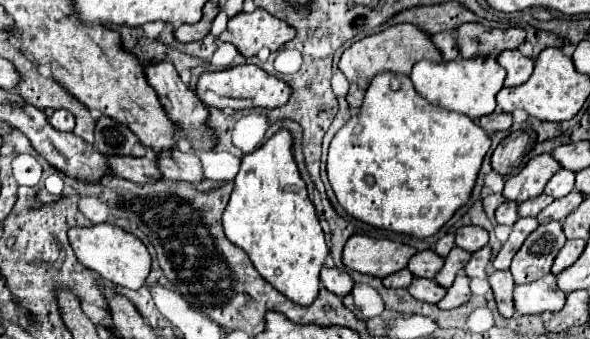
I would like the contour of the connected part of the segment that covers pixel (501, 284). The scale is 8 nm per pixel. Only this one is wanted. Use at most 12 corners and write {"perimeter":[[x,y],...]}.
{"perimeter":[[494,271],[488,283],[502,317],[514,315],[514,279],[510,271]]}

